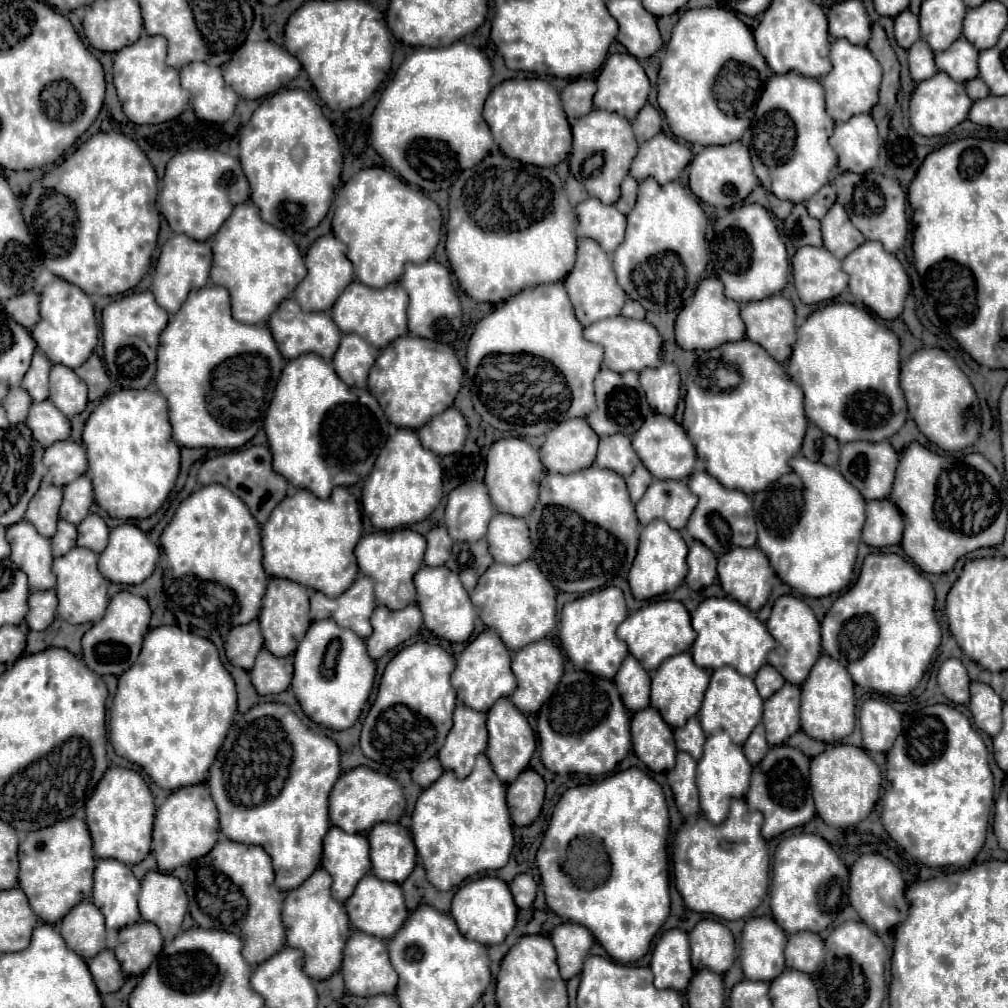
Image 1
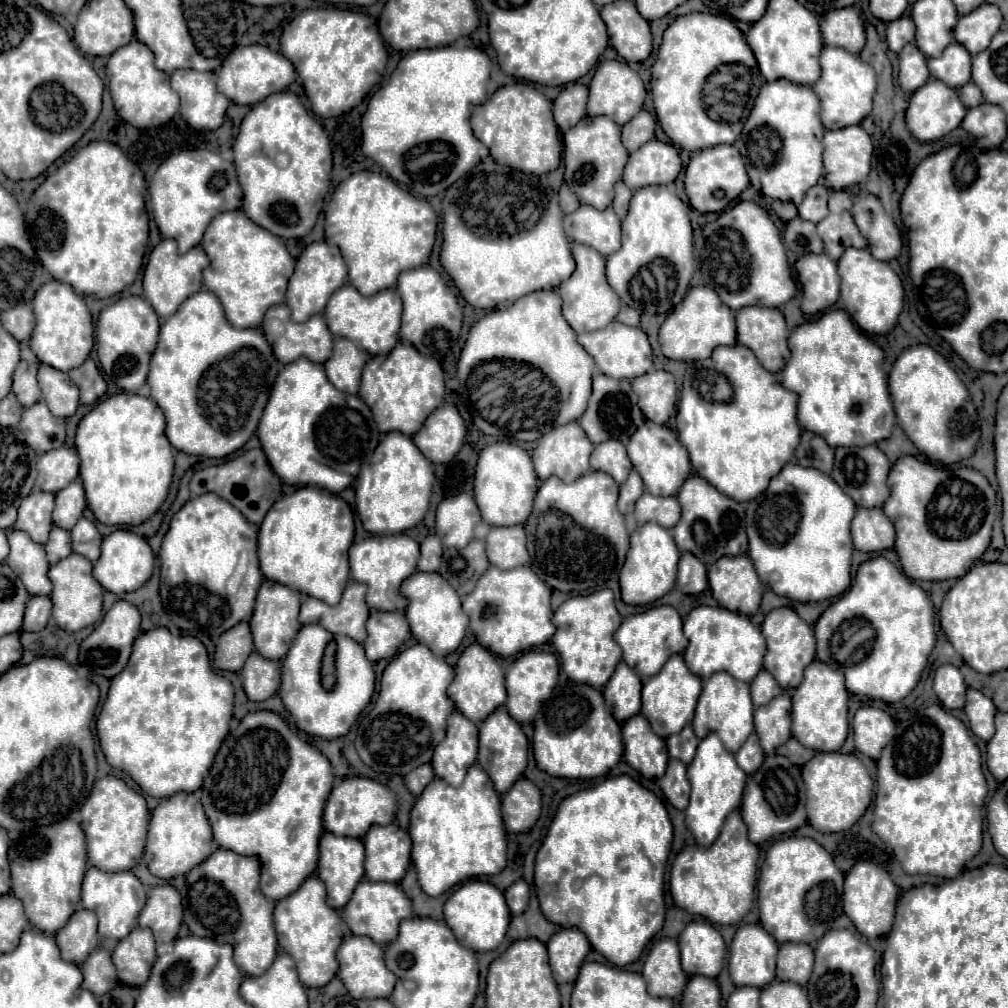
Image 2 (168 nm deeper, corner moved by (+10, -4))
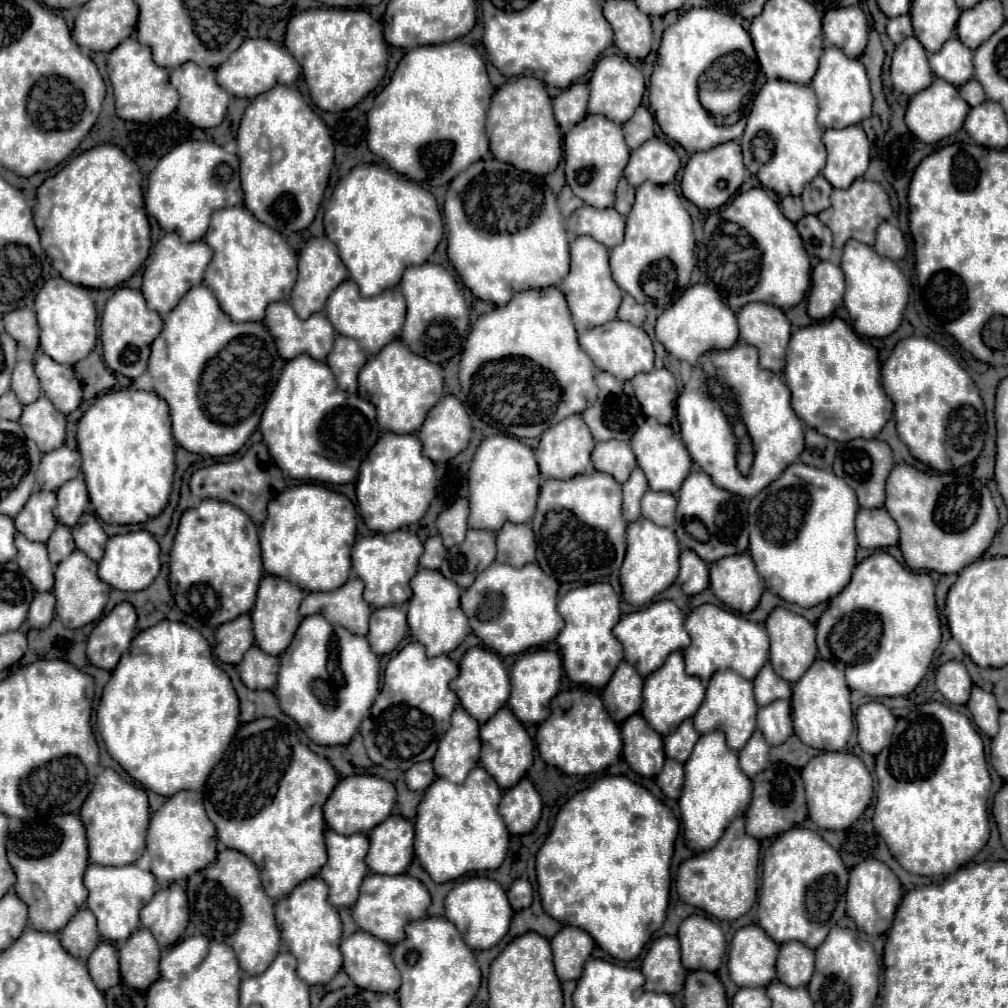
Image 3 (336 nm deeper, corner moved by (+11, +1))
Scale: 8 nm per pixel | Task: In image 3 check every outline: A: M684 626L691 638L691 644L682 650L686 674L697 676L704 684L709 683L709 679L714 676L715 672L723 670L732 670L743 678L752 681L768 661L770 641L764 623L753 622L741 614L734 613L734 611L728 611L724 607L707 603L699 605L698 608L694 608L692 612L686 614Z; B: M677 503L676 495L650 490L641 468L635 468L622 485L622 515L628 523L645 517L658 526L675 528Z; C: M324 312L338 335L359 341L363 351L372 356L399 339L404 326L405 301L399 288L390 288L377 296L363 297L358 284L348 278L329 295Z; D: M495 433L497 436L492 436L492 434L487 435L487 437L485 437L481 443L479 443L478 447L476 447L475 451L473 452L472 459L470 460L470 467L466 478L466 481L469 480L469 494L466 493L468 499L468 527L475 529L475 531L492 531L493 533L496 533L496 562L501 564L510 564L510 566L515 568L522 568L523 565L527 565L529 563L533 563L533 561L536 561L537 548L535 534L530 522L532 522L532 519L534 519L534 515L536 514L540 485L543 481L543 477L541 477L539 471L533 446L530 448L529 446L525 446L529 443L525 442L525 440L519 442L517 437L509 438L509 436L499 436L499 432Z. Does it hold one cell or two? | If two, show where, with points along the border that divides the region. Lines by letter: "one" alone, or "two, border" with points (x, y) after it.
A: one
B: two, border (649, 488), (640, 499), (639, 510), (642, 516)
C: one
D: two, border (529, 523), (508, 522), (496, 533)

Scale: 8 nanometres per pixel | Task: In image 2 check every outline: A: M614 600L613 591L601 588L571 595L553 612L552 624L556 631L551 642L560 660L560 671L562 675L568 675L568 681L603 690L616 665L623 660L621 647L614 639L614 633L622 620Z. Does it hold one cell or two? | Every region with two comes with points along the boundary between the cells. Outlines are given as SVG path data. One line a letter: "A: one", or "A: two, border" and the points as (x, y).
A: one

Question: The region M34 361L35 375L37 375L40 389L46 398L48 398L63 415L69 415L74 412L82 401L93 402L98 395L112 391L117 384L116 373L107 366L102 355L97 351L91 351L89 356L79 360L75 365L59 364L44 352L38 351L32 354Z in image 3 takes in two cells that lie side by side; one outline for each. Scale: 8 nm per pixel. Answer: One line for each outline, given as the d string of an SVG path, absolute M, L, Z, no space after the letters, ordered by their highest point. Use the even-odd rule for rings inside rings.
M95 350L72 368L82 384L84 401L93 402L101 393L112 391L117 384L116 373L112 372L102 355Z
M44 352L32 354L40 389L63 415L69 415L82 404L82 384L72 366L59 364Z

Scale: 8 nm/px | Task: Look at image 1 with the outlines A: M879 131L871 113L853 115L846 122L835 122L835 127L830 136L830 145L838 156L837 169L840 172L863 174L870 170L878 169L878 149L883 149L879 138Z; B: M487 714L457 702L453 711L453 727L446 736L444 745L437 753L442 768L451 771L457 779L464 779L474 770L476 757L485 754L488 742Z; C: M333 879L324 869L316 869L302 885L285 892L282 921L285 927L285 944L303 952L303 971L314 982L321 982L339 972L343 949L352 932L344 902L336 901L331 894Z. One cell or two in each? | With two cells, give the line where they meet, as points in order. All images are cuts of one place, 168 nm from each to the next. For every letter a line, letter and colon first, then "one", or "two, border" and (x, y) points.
A: one
B: one
C: one

